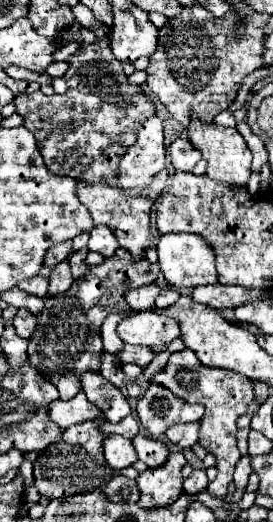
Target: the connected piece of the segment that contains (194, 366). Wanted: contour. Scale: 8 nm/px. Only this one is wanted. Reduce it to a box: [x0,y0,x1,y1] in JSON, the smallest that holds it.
[150,348,254,498]

